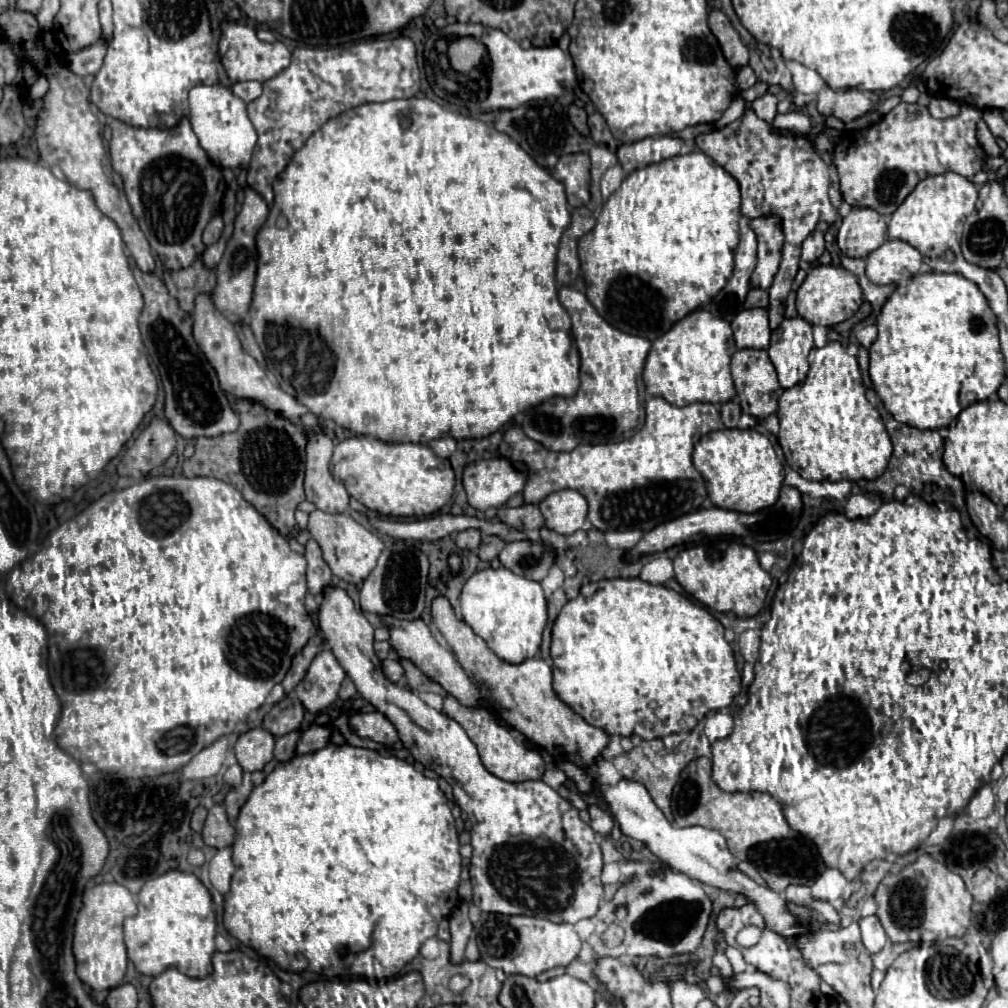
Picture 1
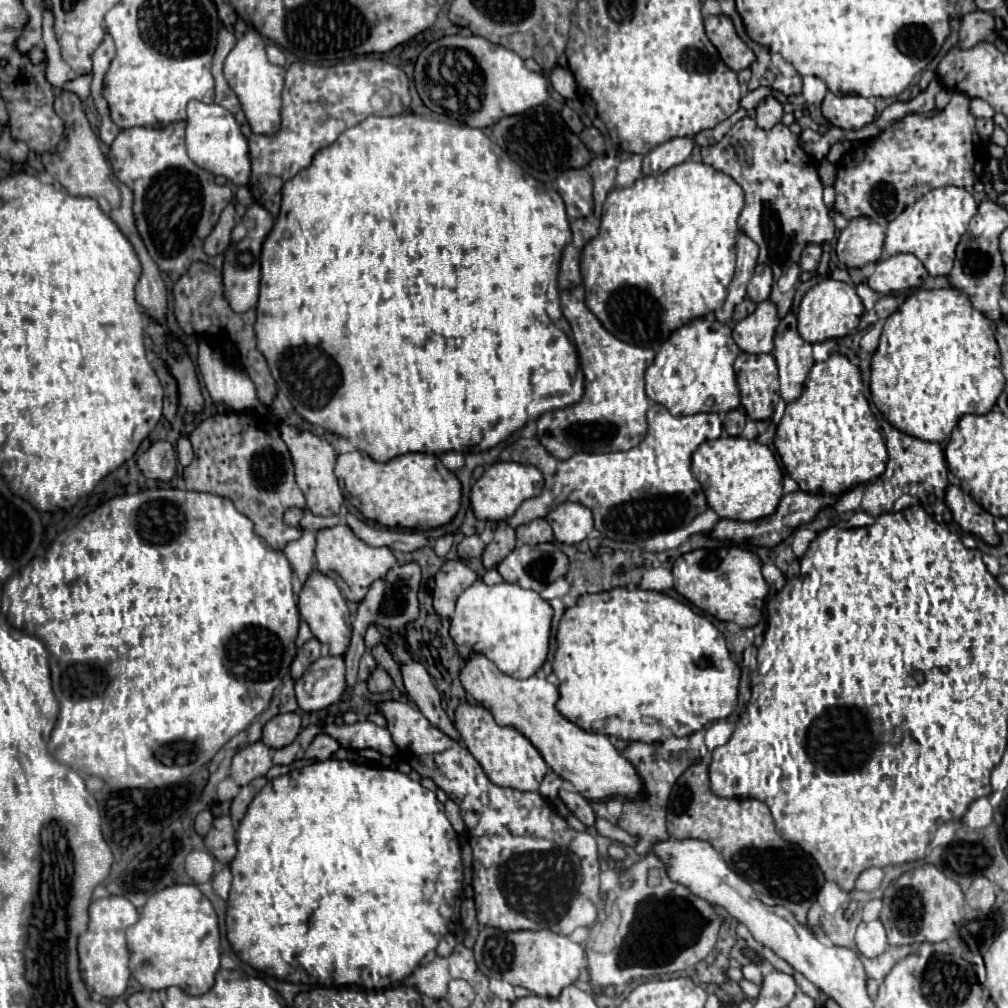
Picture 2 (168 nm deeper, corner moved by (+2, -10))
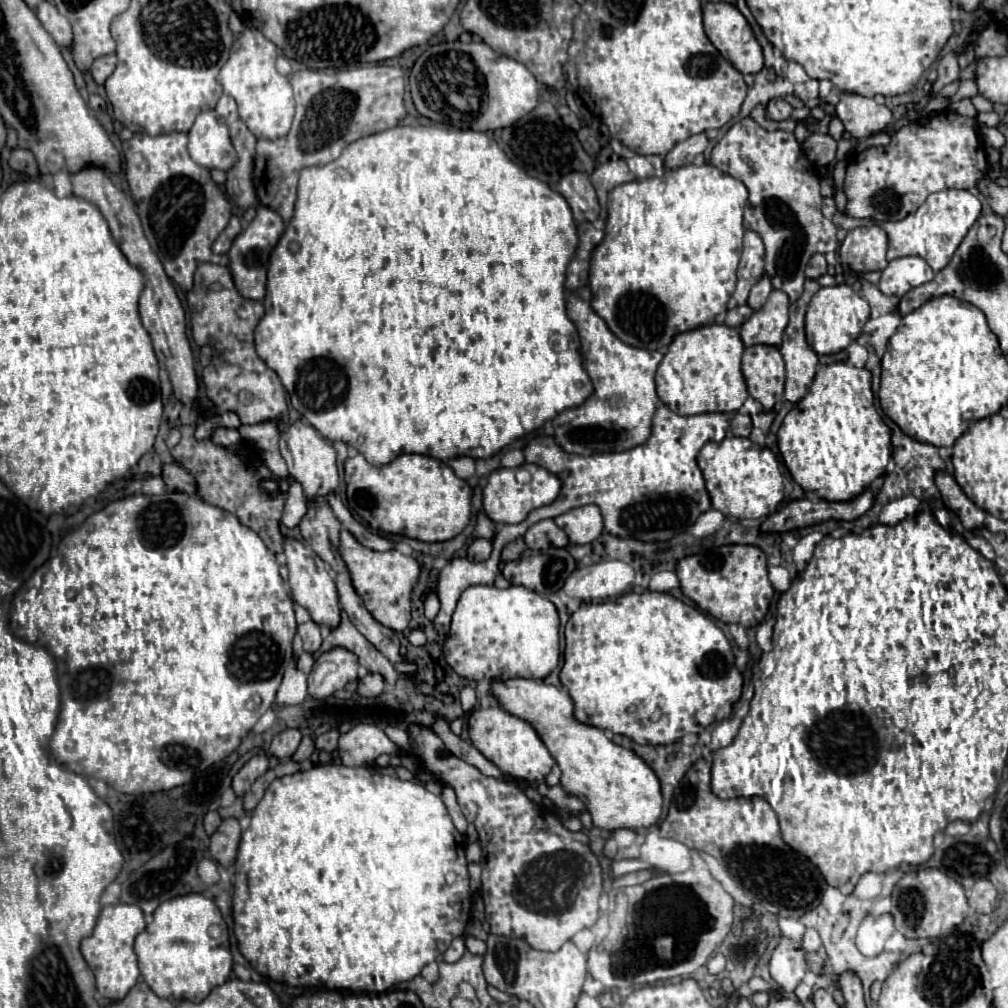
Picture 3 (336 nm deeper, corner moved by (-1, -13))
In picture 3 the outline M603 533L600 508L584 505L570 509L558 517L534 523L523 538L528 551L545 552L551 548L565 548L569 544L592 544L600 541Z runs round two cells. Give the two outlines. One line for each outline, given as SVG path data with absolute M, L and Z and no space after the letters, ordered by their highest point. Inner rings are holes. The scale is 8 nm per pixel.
M596 505L575 507L554 518L556 525L569 537L569 544L584 546L600 541L604 525L600 508Z
M546 518L534 523L523 536L528 551L545 552L551 548L565 548L569 537L556 525L554 518Z

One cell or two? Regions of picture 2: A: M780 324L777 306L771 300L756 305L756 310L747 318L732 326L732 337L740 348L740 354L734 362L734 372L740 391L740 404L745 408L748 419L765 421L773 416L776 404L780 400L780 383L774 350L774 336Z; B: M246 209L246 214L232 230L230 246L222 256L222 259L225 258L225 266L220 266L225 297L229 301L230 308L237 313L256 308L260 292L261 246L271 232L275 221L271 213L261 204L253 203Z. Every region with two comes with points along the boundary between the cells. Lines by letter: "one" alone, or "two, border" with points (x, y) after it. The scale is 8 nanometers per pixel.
A: two, border (740, 351), (756, 353), (771, 353)
B: one

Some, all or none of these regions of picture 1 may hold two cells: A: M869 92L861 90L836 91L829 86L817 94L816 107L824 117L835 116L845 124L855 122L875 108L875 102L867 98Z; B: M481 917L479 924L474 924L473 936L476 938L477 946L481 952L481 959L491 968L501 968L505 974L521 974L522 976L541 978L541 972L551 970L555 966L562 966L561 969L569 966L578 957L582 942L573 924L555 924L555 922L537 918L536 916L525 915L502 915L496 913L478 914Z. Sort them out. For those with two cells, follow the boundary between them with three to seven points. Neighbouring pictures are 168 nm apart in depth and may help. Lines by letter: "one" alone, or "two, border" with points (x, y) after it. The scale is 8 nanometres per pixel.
A: one
B: one

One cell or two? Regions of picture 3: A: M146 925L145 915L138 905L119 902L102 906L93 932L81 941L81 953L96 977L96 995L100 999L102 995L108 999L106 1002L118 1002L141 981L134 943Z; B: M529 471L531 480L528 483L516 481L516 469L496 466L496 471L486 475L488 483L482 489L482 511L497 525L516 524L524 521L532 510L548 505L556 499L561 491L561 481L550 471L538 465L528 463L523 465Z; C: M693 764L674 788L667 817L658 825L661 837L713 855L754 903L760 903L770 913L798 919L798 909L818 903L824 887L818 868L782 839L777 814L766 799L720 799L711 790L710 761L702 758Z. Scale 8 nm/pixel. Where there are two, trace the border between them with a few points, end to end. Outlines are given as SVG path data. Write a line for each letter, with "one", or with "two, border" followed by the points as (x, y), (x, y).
A: one
B: one
C: one

